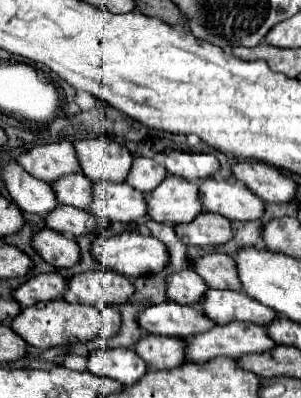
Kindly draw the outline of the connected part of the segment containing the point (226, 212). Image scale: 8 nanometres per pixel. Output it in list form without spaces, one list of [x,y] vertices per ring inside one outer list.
[[[207,178],[199,186],[199,198],[207,212],[221,214],[227,220],[251,222],[259,220],[265,212],[263,200],[239,182],[221,182]]]

